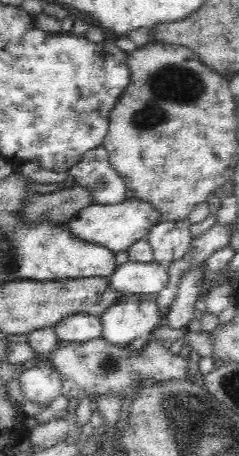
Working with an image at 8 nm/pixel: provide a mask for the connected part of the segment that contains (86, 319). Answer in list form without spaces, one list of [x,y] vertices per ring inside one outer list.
[[[89,314],[70,315],[58,322],[54,330],[61,342],[88,342],[88,340],[101,338],[101,318]]]

